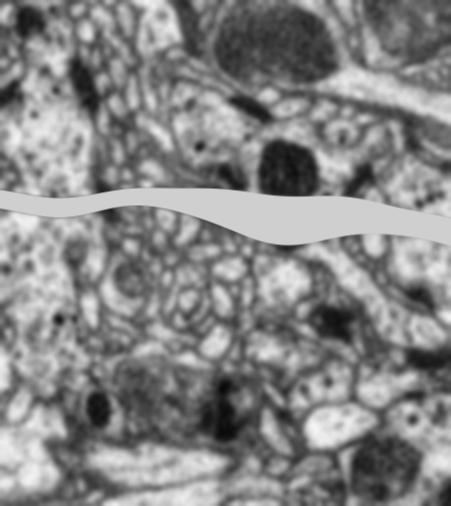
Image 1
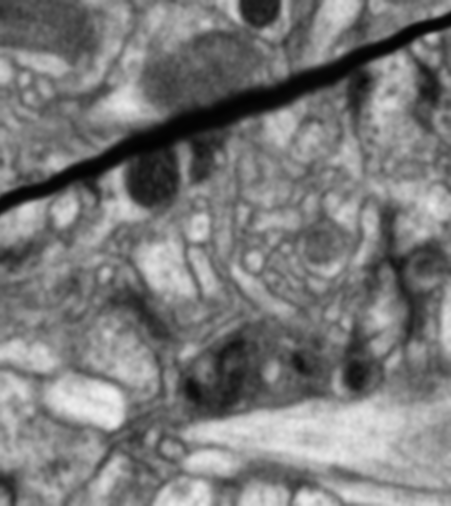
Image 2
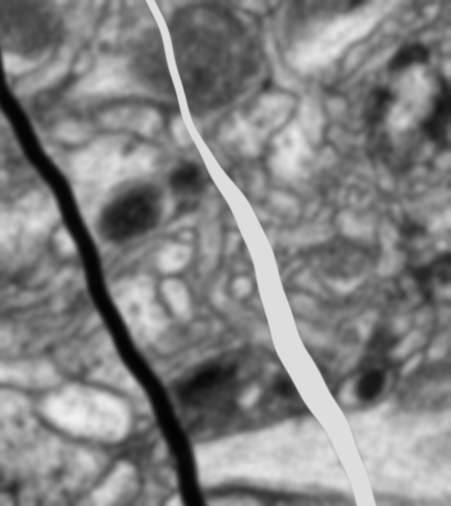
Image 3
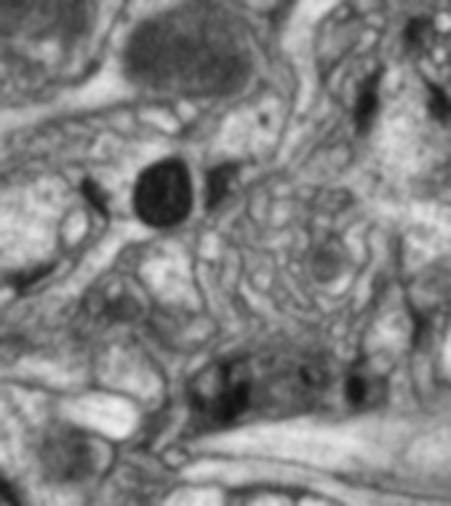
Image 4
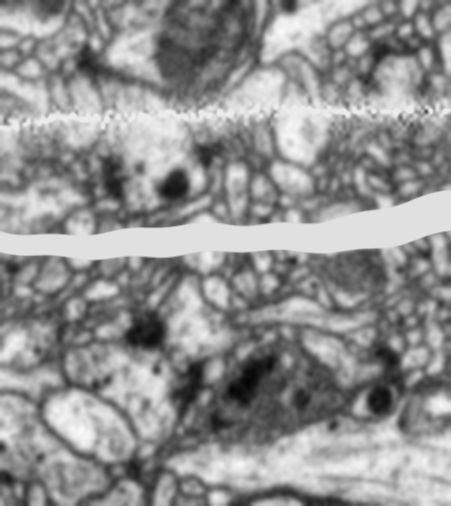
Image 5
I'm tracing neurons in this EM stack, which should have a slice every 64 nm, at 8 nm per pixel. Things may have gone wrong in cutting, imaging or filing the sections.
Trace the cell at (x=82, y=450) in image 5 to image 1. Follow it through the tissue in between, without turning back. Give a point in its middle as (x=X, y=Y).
(x=329, y=426)

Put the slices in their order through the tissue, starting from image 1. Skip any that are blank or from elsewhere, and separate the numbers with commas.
1, 4, 2, 3, 5

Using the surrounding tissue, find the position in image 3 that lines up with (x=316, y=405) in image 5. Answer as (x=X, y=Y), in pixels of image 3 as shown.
(x=282, y=403)

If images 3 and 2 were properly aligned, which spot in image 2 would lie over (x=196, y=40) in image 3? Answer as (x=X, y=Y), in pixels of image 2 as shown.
(x=217, y=71)

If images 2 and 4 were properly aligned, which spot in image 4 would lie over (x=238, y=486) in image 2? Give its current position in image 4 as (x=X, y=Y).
(x=242, y=494)

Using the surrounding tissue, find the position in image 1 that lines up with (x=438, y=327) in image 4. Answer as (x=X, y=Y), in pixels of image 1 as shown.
(x=11, y=339)

